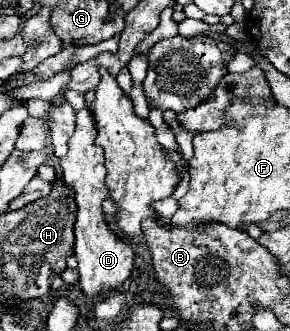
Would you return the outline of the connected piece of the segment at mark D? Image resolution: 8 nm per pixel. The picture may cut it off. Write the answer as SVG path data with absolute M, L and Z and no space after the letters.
M89 107L77 113L77 127L75 133L69 139L69 151L65 157L61 157L61 169L63 169L63 181L71 185L75 191L75 201L77 201L77 221L75 221L75 247L73 253L79 261L77 271L81 275L79 289L87 297L99 297L109 291L115 291L117 287L123 285L125 279L131 277L133 273L133 259L135 259L135 249L133 243L123 241L117 237L103 215L101 203L109 195L107 183L105 183L105 163L103 163L103 149L95 145L95 121L89 113Z

